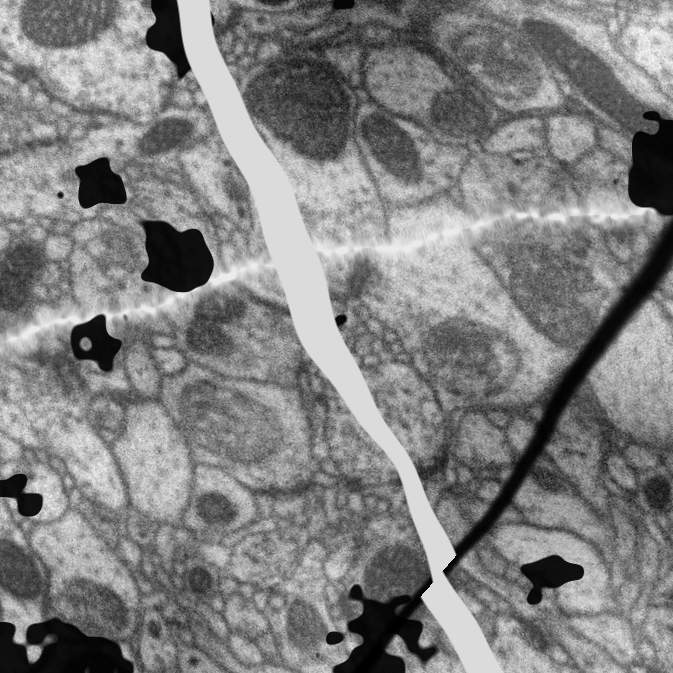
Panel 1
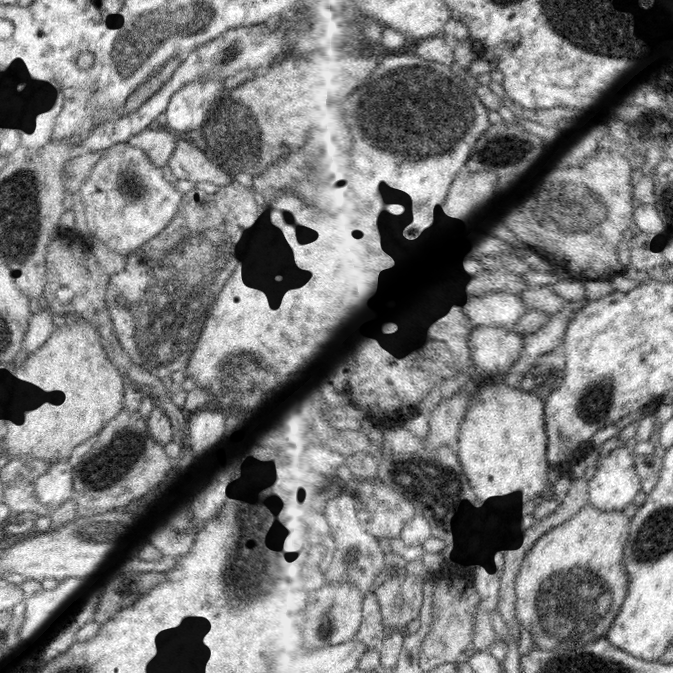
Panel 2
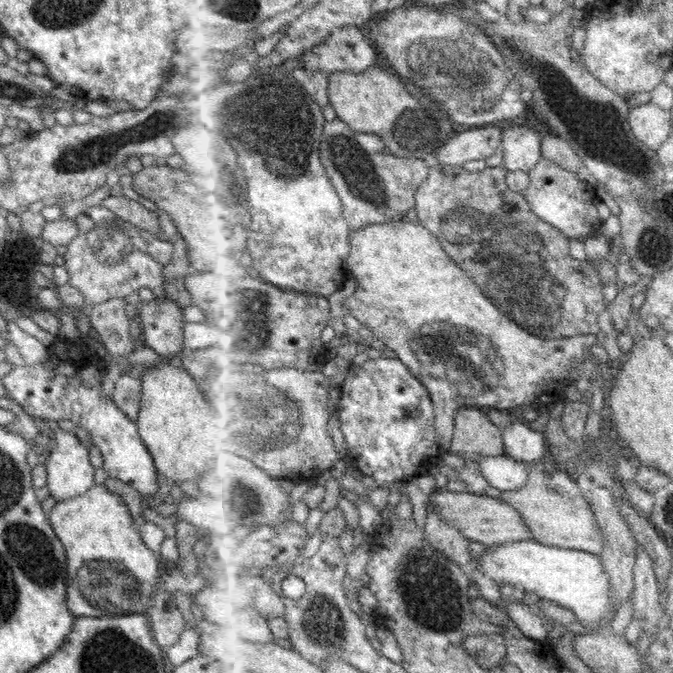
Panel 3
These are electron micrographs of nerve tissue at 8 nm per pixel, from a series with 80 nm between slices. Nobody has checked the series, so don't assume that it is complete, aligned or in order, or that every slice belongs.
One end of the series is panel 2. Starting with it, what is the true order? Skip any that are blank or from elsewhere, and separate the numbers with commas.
2, 1, 3

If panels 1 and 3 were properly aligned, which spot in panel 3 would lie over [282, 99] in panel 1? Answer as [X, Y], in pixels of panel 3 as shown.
[253, 114]

